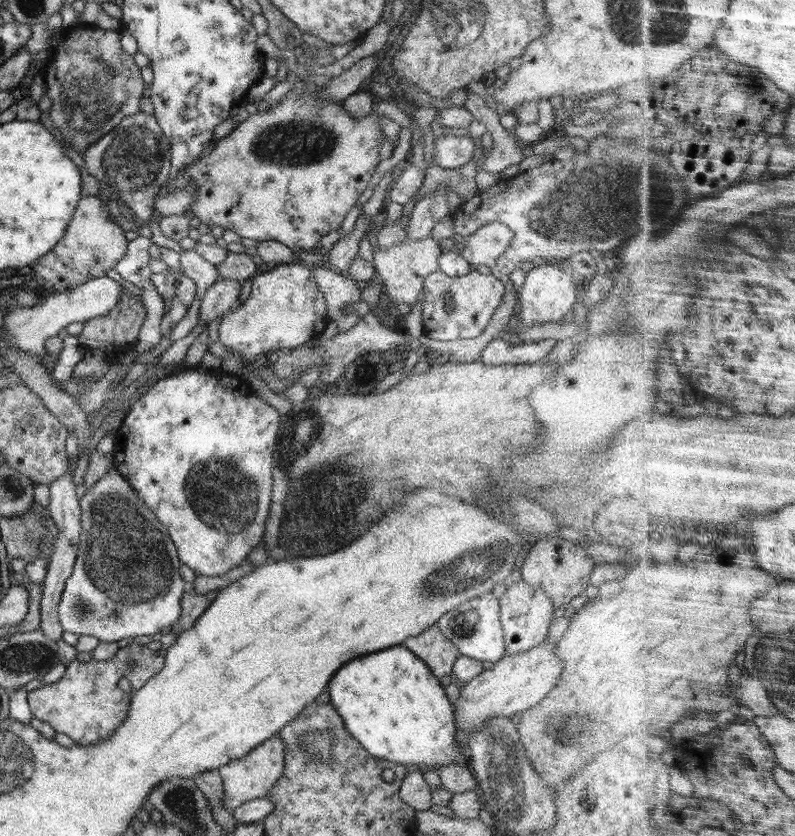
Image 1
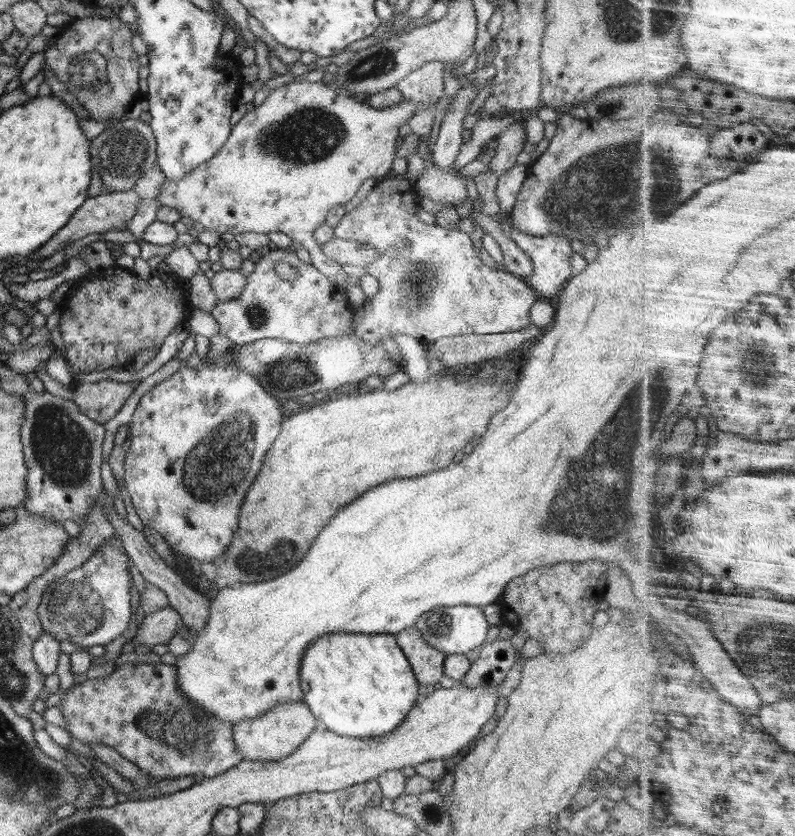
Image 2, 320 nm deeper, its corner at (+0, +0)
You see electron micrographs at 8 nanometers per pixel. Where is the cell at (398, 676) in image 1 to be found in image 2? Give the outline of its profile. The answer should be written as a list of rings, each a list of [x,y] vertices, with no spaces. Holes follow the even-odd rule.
[[[323,634],[303,652],[299,681],[303,703],[317,720],[321,720],[328,730],[340,736],[354,738],[374,738],[397,729],[408,711],[414,710],[420,687],[410,662],[398,646],[395,634]]]

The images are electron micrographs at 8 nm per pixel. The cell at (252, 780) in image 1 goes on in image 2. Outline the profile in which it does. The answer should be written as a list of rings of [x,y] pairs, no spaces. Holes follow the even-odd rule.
[[[286,702],[254,718],[243,718],[235,722],[233,739],[242,758],[249,761],[277,761],[292,754],[315,729],[317,718],[308,706],[301,702]]]

